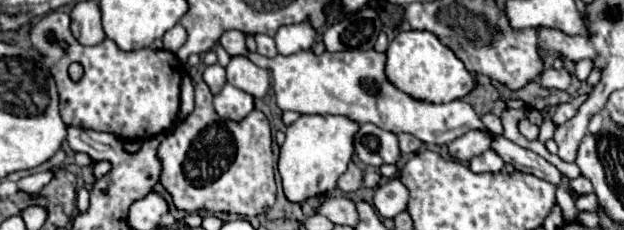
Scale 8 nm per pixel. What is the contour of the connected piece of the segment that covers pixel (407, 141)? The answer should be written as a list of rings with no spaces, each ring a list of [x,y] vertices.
[[[400,133],[398,135],[398,139],[400,139],[400,149],[402,149],[402,153],[416,153],[424,143],[420,141],[420,139],[416,139],[416,137],[412,137],[412,135],[408,135],[408,133]]]

